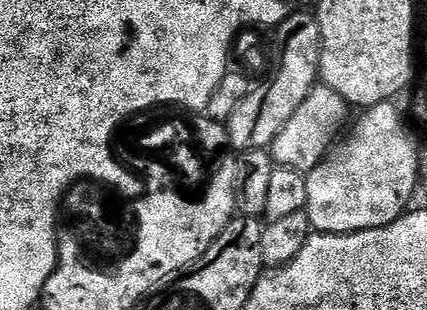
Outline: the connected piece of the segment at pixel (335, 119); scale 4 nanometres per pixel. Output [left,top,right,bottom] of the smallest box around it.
[271,84,351,172]

